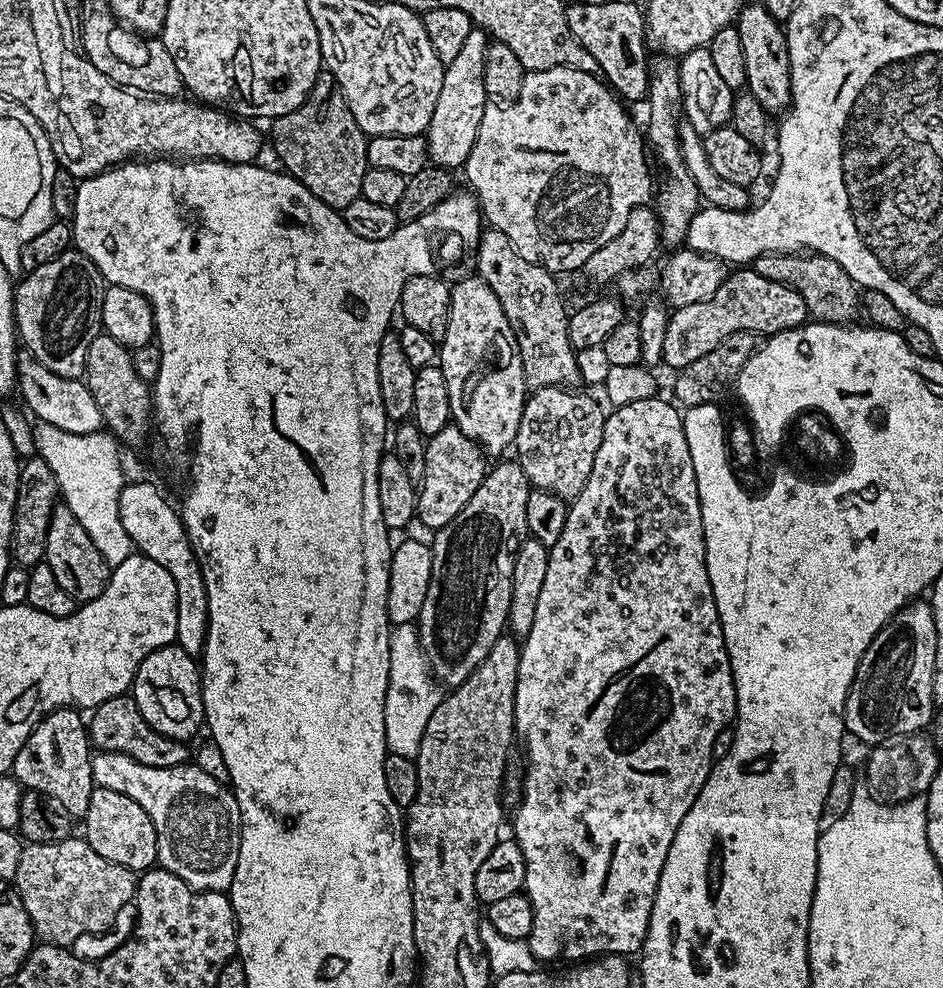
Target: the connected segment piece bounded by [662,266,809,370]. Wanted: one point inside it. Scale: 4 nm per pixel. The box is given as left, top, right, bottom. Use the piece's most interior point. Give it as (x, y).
(746, 302)

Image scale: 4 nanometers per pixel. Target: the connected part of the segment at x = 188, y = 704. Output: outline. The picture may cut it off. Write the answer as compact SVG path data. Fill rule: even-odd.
M173 642L154 651L136 669L130 695L135 700L142 718L154 726L163 736L172 740L191 741L196 731L205 723L204 703L200 693L201 669L194 661L193 653Z

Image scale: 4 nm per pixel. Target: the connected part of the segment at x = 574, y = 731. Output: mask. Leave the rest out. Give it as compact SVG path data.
M659 395L632 401L620 407L613 407L607 413L602 434L602 446L598 446L598 454L594 454L594 466L590 470L590 478L586 478L586 486L571 501L568 517L562 526L562 534L558 534L558 542L554 542L548 549L548 565L546 578L542 582L542 592L538 594L538 610L534 610L534 626L530 626L530 634L523 637L518 662L518 678L516 679L516 693L514 694L514 722L515 735L524 739L524 748L528 751L528 777L524 780L524 804L516 808L516 817L512 820L512 832L516 844L522 850L522 858L526 862L526 878L523 891L532 903L532 929L527 938L530 950L537 961L568 960L564 962L580 962L585 958L598 956L627 957L628 952L639 953L644 946L644 939L648 933L648 919L654 906L654 898L658 890L658 878L662 874L662 866L666 866L666 854L670 854L670 842L674 842L674 834L678 834L678 826L686 818L686 810L694 806L694 798L698 798L698 790L706 782L712 770L714 757L712 747L714 738L723 728L733 723L736 715L736 687L732 681L732 661L728 659L728 651L724 645L722 626L718 618L716 603L712 597L712 587L708 581L708 571L704 565L704 531L702 530L702 510L700 509L700 491L698 482L694 478L694 458L690 446L686 446L686 430L681 409L675 403L660 400Z

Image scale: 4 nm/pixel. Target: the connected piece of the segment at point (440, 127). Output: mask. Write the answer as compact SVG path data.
M473 27L472 32L466 37L462 50L458 50L452 60L447 61L442 90L438 90L438 102L434 102L434 114L428 123L426 139L428 141L428 159L433 165L449 170L463 169L464 163L470 158L470 150L474 150L474 138L478 138L478 126L482 126L484 107L489 104L484 85L484 62L490 47L490 37L483 28Z

